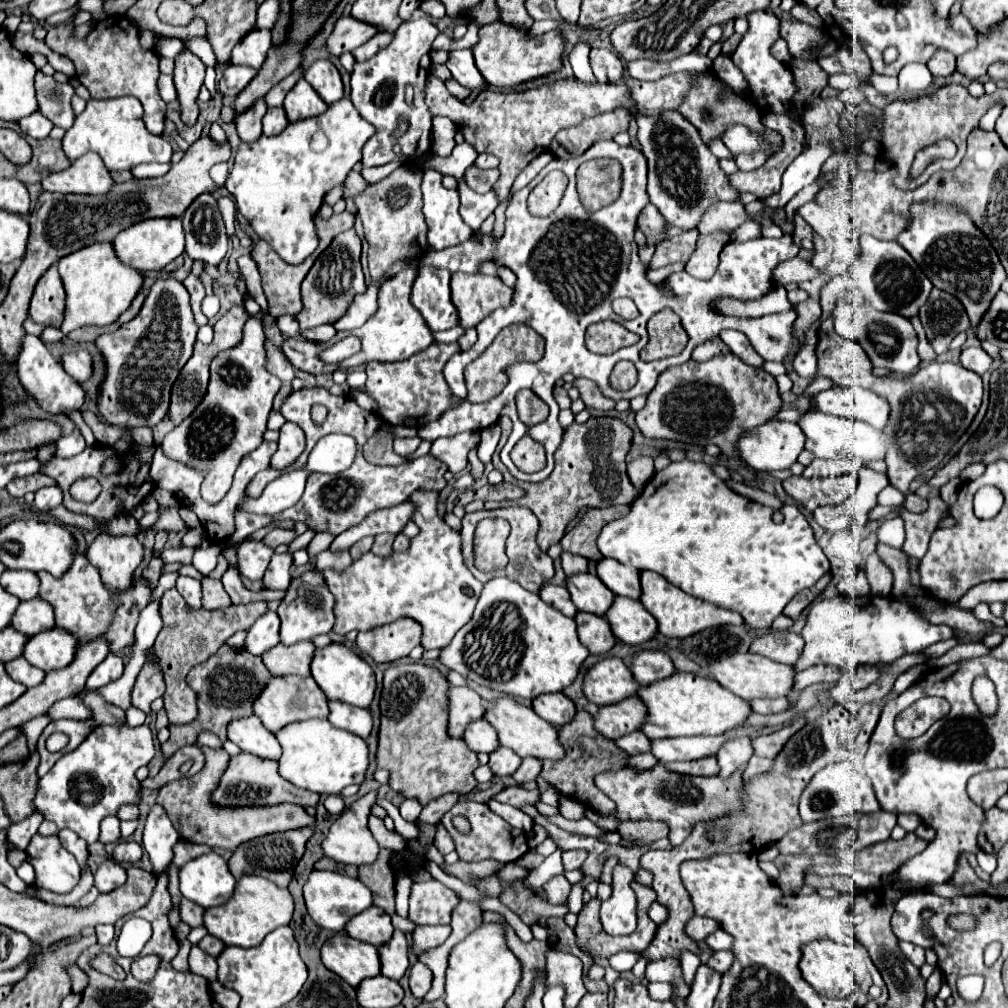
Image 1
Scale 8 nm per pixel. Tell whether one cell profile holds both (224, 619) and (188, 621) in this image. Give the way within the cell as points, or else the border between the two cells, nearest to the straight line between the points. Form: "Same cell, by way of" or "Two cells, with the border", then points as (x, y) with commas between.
Same cell, by way of (206, 631)

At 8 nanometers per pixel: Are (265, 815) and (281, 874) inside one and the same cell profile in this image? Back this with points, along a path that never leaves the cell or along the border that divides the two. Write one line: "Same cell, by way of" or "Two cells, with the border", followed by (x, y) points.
Two cells, with the border (230, 853), (236, 851), (240, 844), (249, 842), (254, 838), (278, 832), (287, 832), (288, 830), (297, 830), (298, 828), (313, 827)

